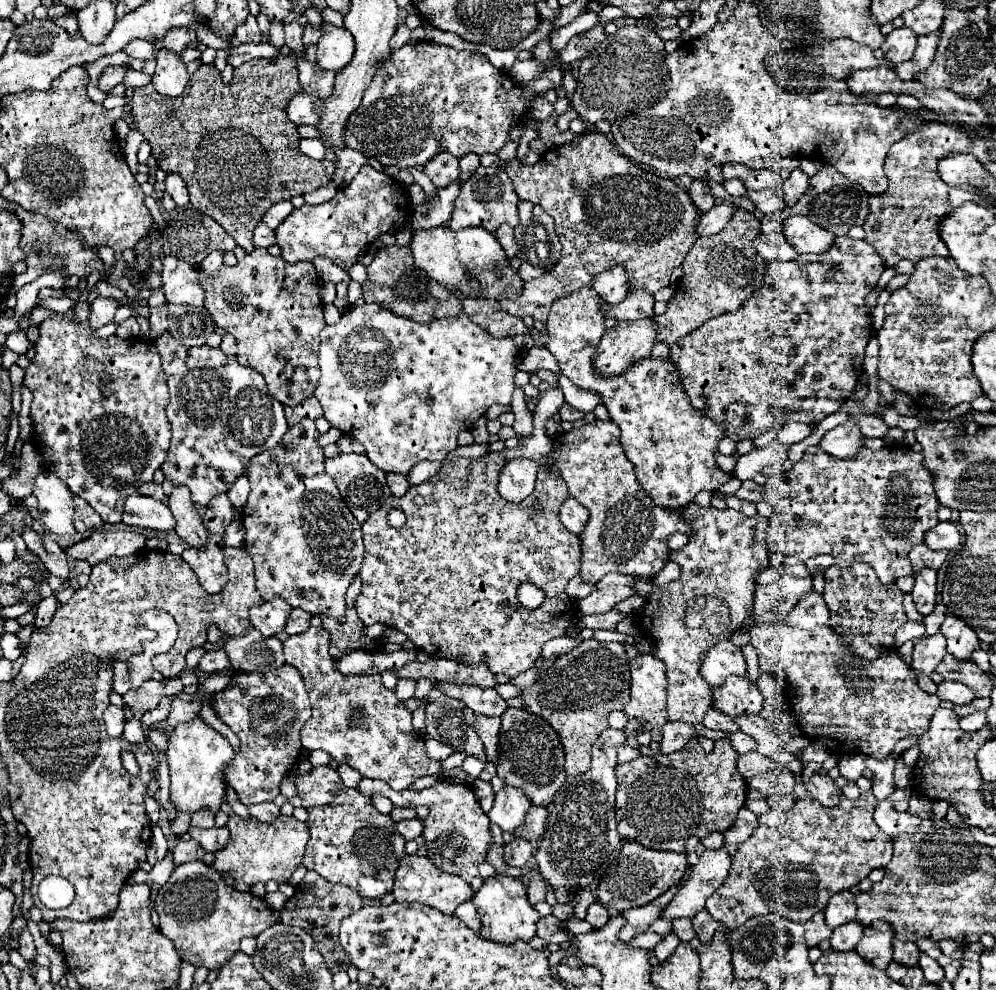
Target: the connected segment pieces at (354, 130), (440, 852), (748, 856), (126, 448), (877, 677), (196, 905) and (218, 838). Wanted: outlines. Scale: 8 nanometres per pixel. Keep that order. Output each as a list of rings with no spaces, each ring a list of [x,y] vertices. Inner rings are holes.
[[[418,42],[394,50],[378,64],[378,72],[366,90],[362,104],[346,122],[344,142],[364,156],[376,158],[382,164],[400,164],[400,168],[424,166],[440,152],[450,152],[458,158],[468,152],[496,154],[510,142],[510,128],[514,126],[516,116],[526,116],[530,106],[532,100],[524,98],[524,88],[504,70],[494,68],[484,54],[456,52],[452,46]]]
[[[364,778],[358,784],[358,790],[364,796],[382,794],[382,796],[390,798],[392,804],[396,804],[396,806],[428,806],[430,812],[424,820],[424,840],[426,840],[430,860],[438,868],[442,868],[450,874],[462,876],[466,882],[470,882],[470,886],[474,890],[478,890],[482,886],[484,878],[478,874],[478,864],[486,860],[486,848],[492,842],[492,838],[490,838],[490,830],[488,830],[490,820],[482,812],[480,804],[472,792],[472,786],[454,784],[448,780],[438,780],[434,786],[424,788],[424,790],[404,788],[400,792],[396,792],[384,780]]]
[[[870,792],[862,794],[858,800],[848,800],[846,796],[842,796],[842,804],[838,804],[838,808],[824,808],[818,804],[818,800],[808,796],[804,800],[798,800],[790,812],[785,812],[784,824],[776,828],[760,824],[734,854],[730,876],[718,888],[718,892],[714,892],[714,896],[706,900],[706,910],[728,930],[736,930],[752,916],[762,916],[770,912],[798,920],[802,918],[802,908],[806,906],[816,906],[818,910],[824,910],[830,896],[840,890],[850,890],[874,868],[886,868],[892,858],[892,838],[884,834],[872,820],[876,802],[878,800]]]
[[[76,302],[72,308],[70,308],[72,316],[68,314],[52,314],[48,316],[44,322],[38,324],[38,330],[40,330],[40,336],[34,344],[34,360],[32,364],[26,368],[26,376],[24,376],[24,386],[34,394],[34,402],[32,402],[32,422],[34,422],[34,432],[36,436],[34,438],[34,448],[42,454],[44,458],[44,466],[54,472],[56,476],[60,476],[64,480],[64,484],[70,488],[70,492],[74,496],[80,496],[82,500],[86,500],[100,516],[104,522],[108,524],[118,524],[122,518],[122,508],[124,508],[124,500],[134,494],[138,490],[138,484],[142,482],[148,482],[152,480],[154,472],[162,466],[162,462],[166,460],[166,452],[170,448],[170,424],[168,424],[168,418],[166,418],[166,412],[164,412],[164,406],[168,404],[168,386],[166,386],[166,374],[162,370],[162,362],[160,362],[160,356],[158,356],[158,350],[154,348],[154,342],[150,340],[138,340],[138,348],[132,346],[130,340],[124,340],[120,336],[110,336],[110,338],[96,338],[94,336],[94,328],[90,326],[88,322],[88,316],[90,316],[90,304],[88,302]]]
[[[810,590],[806,596],[798,600],[794,610],[780,624],[758,624],[748,630],[750,644],[758,652],[762,672],[772,672],[782,686],[782,692],[788,694],[792,710],[798,716],[800,730],[812,742],[820,742],[828,750],[854,752],[854,754],[870,754],[876,760],[890,758],[890,752],[898,744],[898,740],[908,736],[920,736],[930,722],[930,716],[938,710],[940,698],[936,694],[926,694],[916,684],[916,674],[912,668],[898,656],[888,654],[880,656],[874,662],[854,660],[842,642],[836,638],[832,628],[828,626],[830,610],[816,590]]]
[[[194,860],[174,864],[172,876],[158,890],[156,912],[160,916],[160,932],[172,940],[178,956],[194,966],[214,970],[224,966],[240,950],[244,936],[258,936],[274,924],[272,910],[262,902],[262,898],[250,892],[234,890],[218,872],[212,872],[210,866]]]
[[[190,826],[188,834],[200,842],[200,846],[206,850],[206,852],[216,852],[220,848],[224,848],[224,844],[228,842],[228,828],[196,828],[196,826]]]

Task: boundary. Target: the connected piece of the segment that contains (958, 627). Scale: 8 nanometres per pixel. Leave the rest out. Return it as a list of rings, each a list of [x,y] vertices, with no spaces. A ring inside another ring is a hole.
[[[946,612],[946,620],[940,626],[940,630],[944,638],[948,640],[948,652],[958,660],[970,658],[970,654],[980,648],[980,640],[976,632],[966,622],[962,622],[950,612]]]

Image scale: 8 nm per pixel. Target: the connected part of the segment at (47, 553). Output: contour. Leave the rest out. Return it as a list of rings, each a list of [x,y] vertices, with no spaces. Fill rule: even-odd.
[[[22,528],[22,540],[26,542],[26,546],[40,556],[40,560],[44,562],[46,570],[54,576],[60,578],[70,578],[70,566],[66,560],[64,550],[52,540],[50,534],[38,534],[32,528]]]

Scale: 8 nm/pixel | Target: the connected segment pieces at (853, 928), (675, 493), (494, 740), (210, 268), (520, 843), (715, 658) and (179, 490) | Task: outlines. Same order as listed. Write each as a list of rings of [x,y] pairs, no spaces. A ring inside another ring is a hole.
[[[852,920],[848,924],[842,924],[834,930],[832,938],[830,938],[830,944],[832,944],[832,950],[840,950],[840,952],[846,952],[846,950],[854,950],[856,944],[860,942],[860,938],[864,936],[864,930],[866,926]]]
[[[582,286],[558,298],[546,320],[546,330],[550,334],[546,348],[558,360],[564,376],[578,388],[590,390],[602,398],[602,404],[610,412],[610,420],[622,430],[622,448],[626,458],[634,464],[636,478],[648,496],[658,506],[680,510],[688,506],[698,492],[716,492],[724,482],[732,480],[732,474],[726,474],[714,460],[718,456],[718,442],[726,436],[724,424],[714,422],[690,404],[680,374],[670,358],[636,360],[626,372],[616,376],[596,372],[592,354],[606,332],[606,314],[602,306],[604,300],[592,286]]]
[[[464,708],[466,722],[476,730],[480,740],[484,742],[484,750],[490,762],[496,762],[498,756],[498,732],[500,732],[500,718],[490,718],[490,716],[478,716],[470,708]]]
[[[214,250],[214,252],[210,252],[210,254],[202,260],[200,268],[202,268],[204,272],[216,272],[216,270],[222,266],[222,256],[224,256],[222,250]]]
[[[514,838],[510,844],[504,844],[504,862],[508,866],[522,868],[532,856],[532,842],[526,838]]]
[[[720,640],[708,650],[710,660],[702,666],[702,678],[710,686],[722,686],[724,680],[730,674],[744,676],[746,674],[746,658],[738,646],[734,646],[730,640]],[[710,662],[710,666],[708,666]]]
[[[174,486],[172,494],[168,496],[168,508],[176,520],[176,534],[194,548],[204,546],[208,540],[206,528],[194,508],[190,490],[186,486]]]

